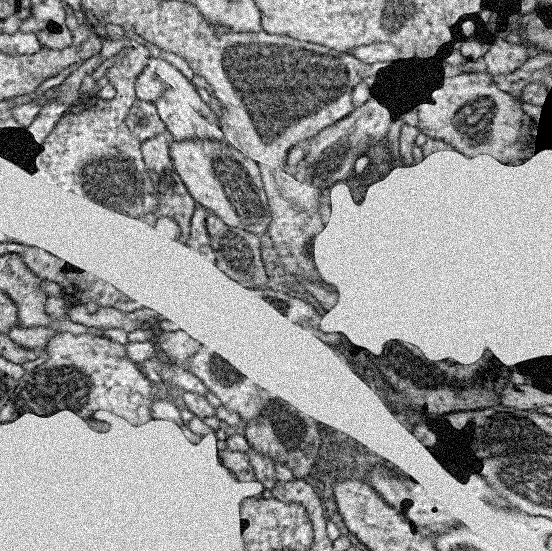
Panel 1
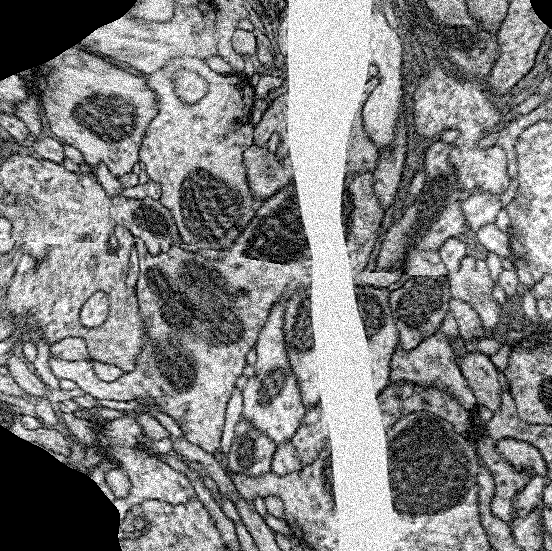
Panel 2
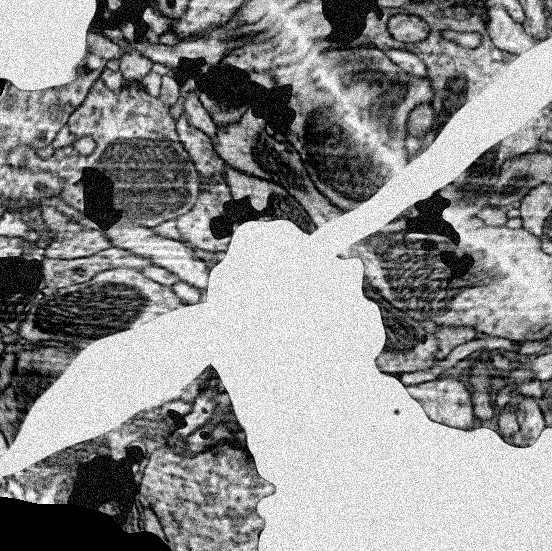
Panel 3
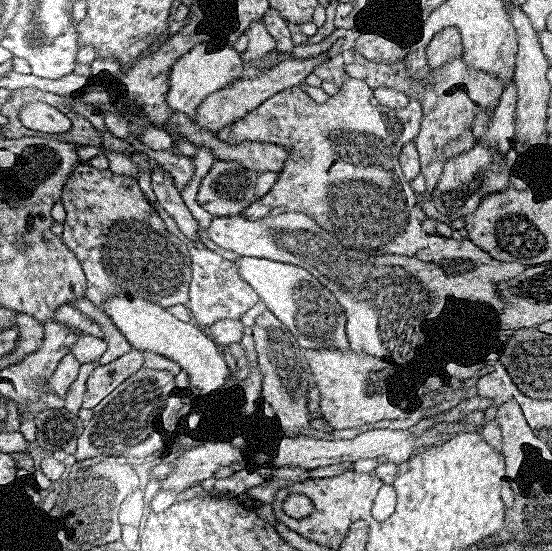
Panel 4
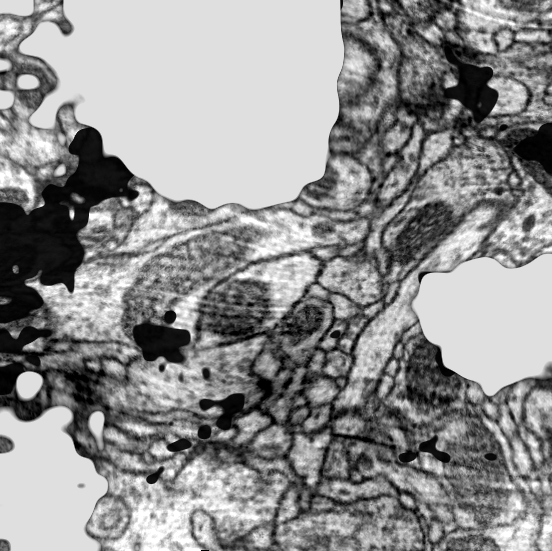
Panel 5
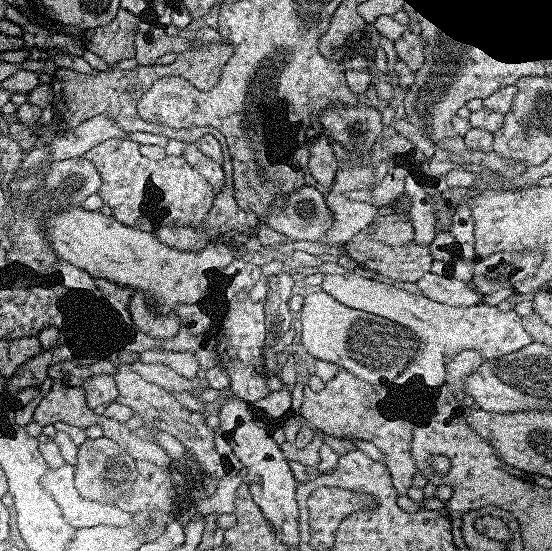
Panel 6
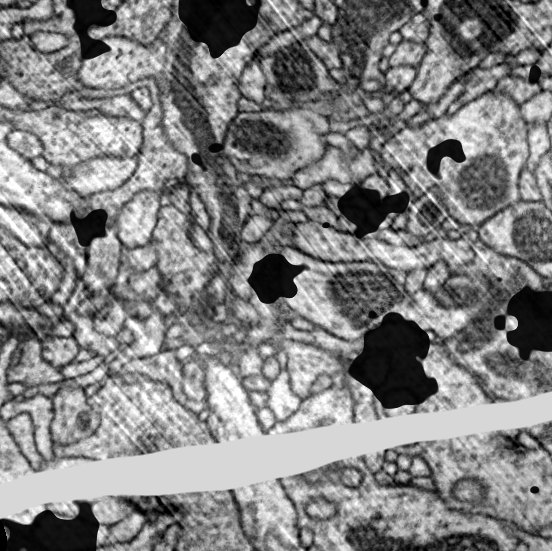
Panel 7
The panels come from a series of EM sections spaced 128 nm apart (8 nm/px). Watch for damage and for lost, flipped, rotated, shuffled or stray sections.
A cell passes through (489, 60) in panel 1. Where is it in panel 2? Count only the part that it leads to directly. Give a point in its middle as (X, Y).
(13, 125)

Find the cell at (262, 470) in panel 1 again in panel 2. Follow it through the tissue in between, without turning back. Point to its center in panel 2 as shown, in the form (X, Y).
(478, 208)

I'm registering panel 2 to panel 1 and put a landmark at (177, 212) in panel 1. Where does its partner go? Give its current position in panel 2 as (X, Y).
(417, 392)

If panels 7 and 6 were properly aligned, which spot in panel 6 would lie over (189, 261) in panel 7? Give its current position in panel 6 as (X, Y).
(240, 326)

